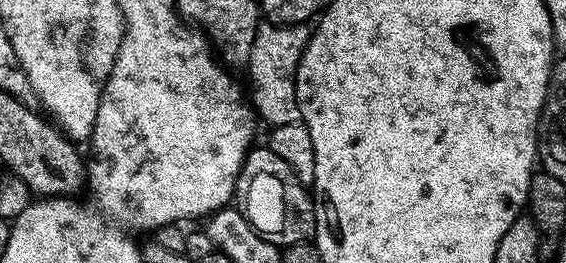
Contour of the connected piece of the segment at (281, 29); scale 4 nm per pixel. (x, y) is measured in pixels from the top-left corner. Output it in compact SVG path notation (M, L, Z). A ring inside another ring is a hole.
M265 21L254 36L250 56L246 63L248 74L252 77L250 102L255 113L268 121L269 127L301 121L300 105L296 95L296 69L304 50L308 47L310 30L304 24L277 24Z

